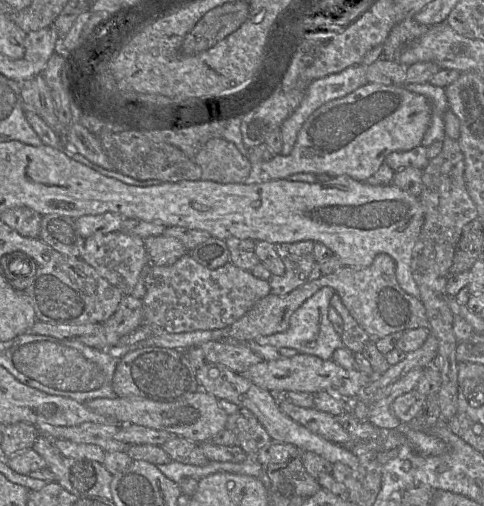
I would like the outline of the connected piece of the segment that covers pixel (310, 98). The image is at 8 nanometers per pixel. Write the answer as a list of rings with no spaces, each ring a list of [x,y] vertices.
[[[363,64],[353,65],[338,73],[316,79],[308,85],[299,106],[280,127],[281,155],[287,156],[292,152],[299,130],[314,111],[325,103],[342,98],[369,83],[366,78],[367,67]]]

